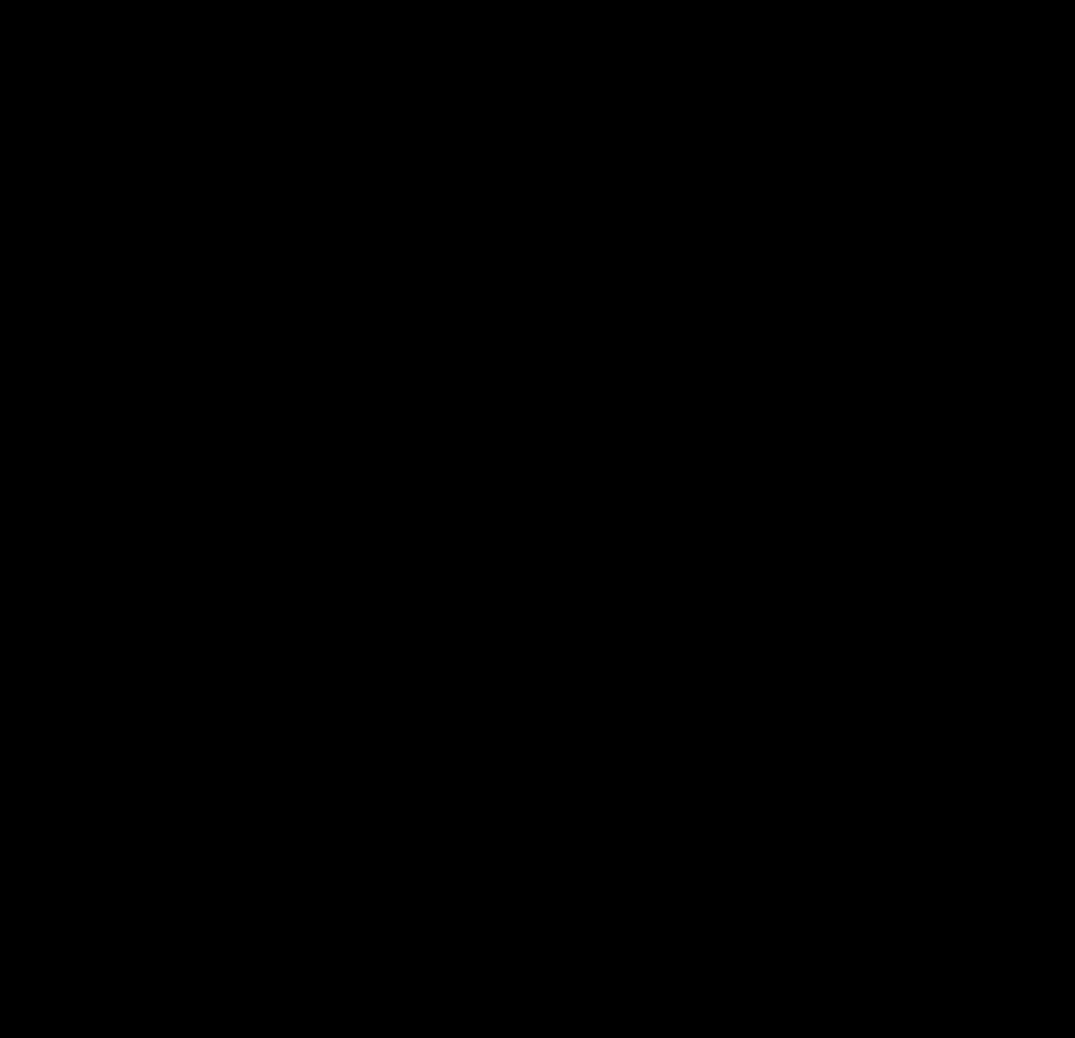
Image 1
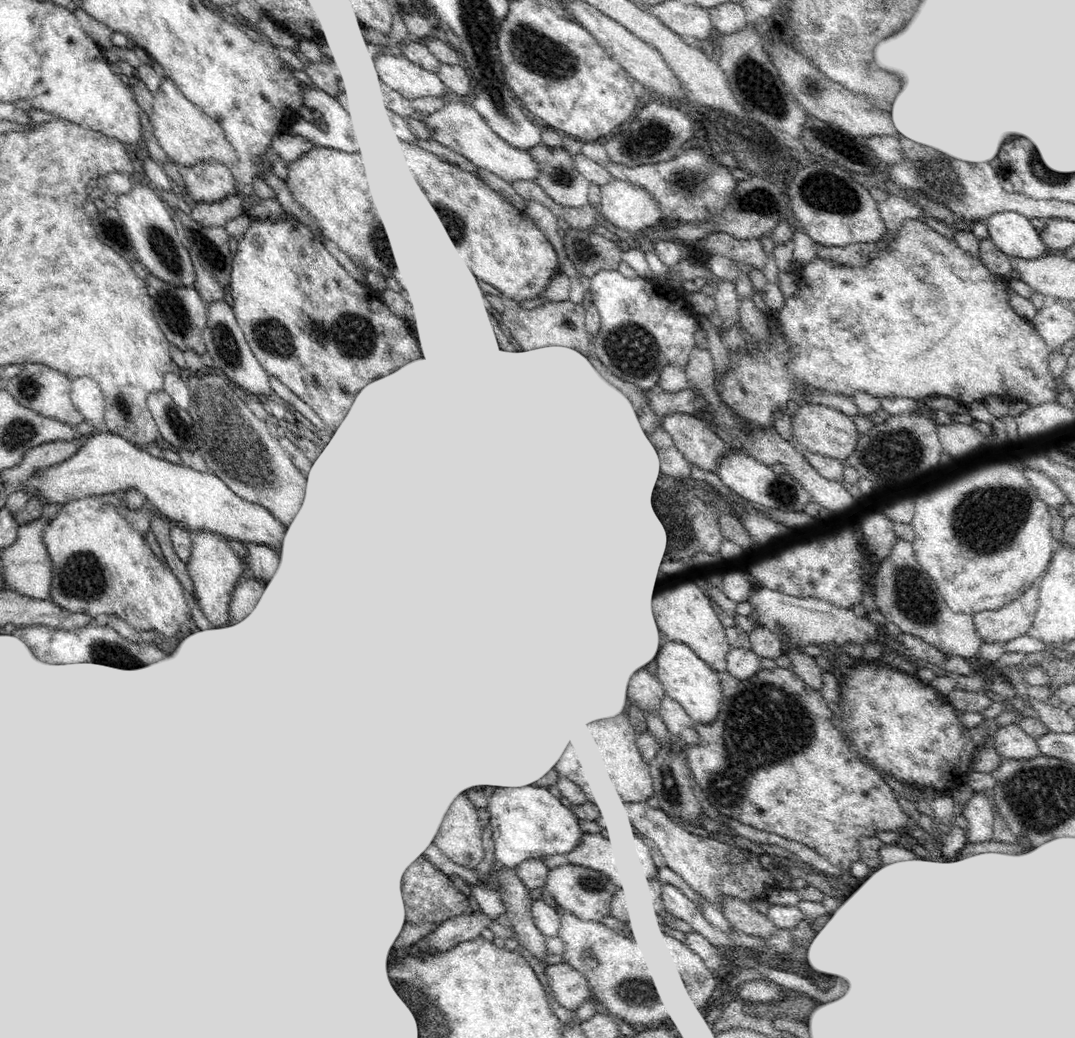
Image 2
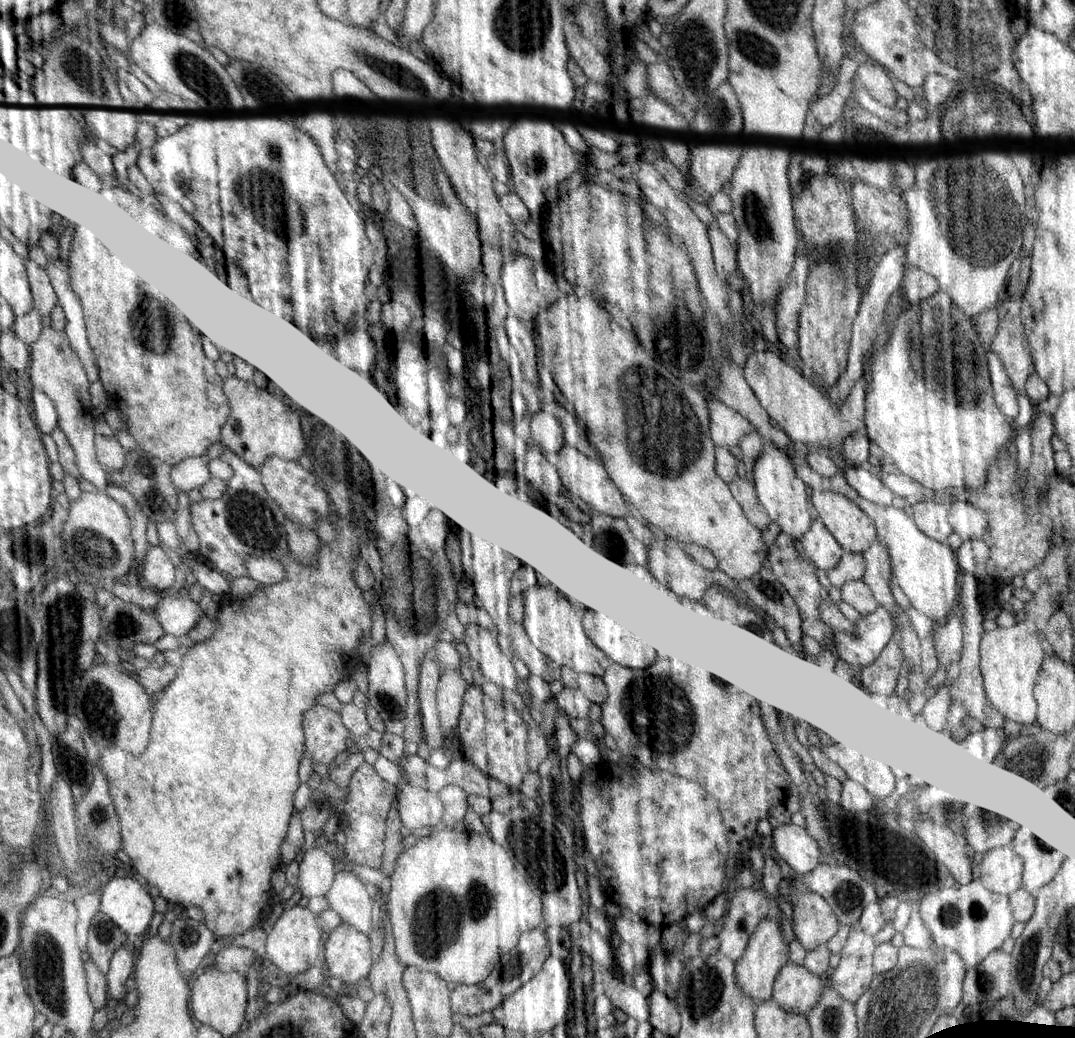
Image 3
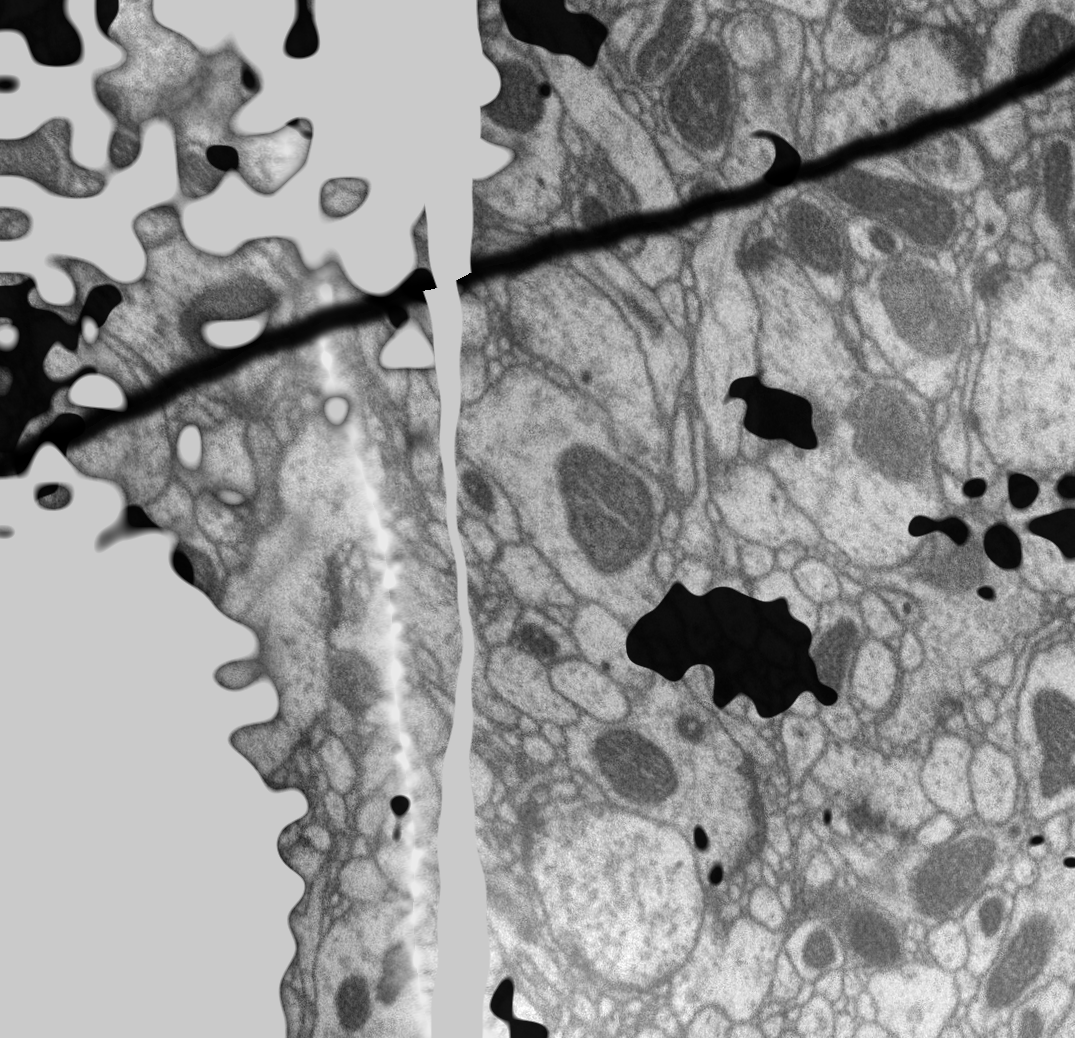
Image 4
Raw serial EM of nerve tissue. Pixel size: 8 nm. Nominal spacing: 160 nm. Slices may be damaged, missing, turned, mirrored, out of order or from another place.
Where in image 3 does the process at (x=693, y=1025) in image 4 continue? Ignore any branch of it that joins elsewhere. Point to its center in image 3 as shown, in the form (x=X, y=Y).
(x=766, y=954)

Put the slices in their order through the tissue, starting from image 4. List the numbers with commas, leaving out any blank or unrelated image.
4, 3, 2

